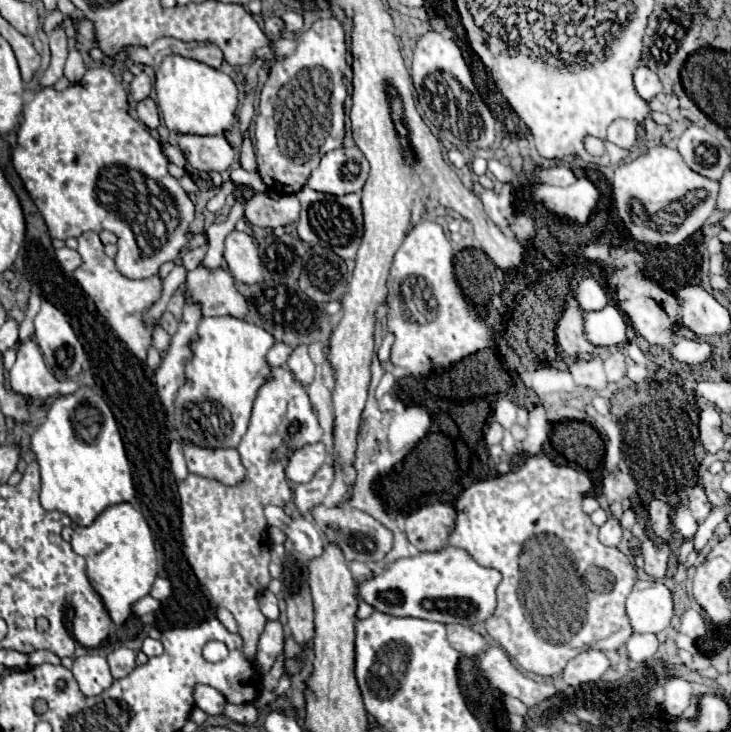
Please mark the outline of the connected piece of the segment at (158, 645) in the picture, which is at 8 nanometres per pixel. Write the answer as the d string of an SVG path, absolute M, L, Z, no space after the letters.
M146 638L146 640L144 640L144 646L142 646L142 652L144 652L146 656L162 654L162 642L156 640L156 638Z

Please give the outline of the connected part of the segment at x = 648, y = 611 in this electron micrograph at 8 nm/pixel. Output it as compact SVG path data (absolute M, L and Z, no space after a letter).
M638 580L626 600L626 614L634 632L662 632L672 618L672 594L656 580Z

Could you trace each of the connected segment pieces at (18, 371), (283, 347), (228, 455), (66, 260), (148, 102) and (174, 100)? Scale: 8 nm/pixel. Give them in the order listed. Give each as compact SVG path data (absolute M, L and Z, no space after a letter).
M34 338L20 342L16 364L10 370L12 388L30 398L30 406L40 406L40 402L52 394L74 394L80 384L76 380L58 382L44 364L42 352Z
M276 342L266 358L268 358L268 364L272 364L272 366L284 366L290 354L292 354L292 348L288 344Z
M180 440L180 444L190 472L204 474L206 478L220 478L220 482L228 482L228 486L244 478L244 466L240 466L234 448L202 448L188 440Z
M60 248L60 250L56 250L56 258L60 260L60 264L62 264L62 268L68 272L68 274L72 274L80 264L82 264L82 258L80 258L80 254L76 252L76 250L72 250L72 248Z
M144 98L144 100L140 100L138 102L138 118L148 126L148 128L158 128L158 108L156 108L156 104L154 104L154 100L152 98Z
M168 56L160 64L160 68L156 68L154 88L158 96L158 108L170 132L224 136L234 128L234 112L239 103L239 91L232 78L224 72L184 56Z

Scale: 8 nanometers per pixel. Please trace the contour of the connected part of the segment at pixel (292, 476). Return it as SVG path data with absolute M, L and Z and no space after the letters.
M322 442L304 446L292 454L288 468L286 468L286 476L288 476L288 480L292 480L296 484L310 482L312 476L316 474L316 470L324 464L324 460L326 460L326 446Z

